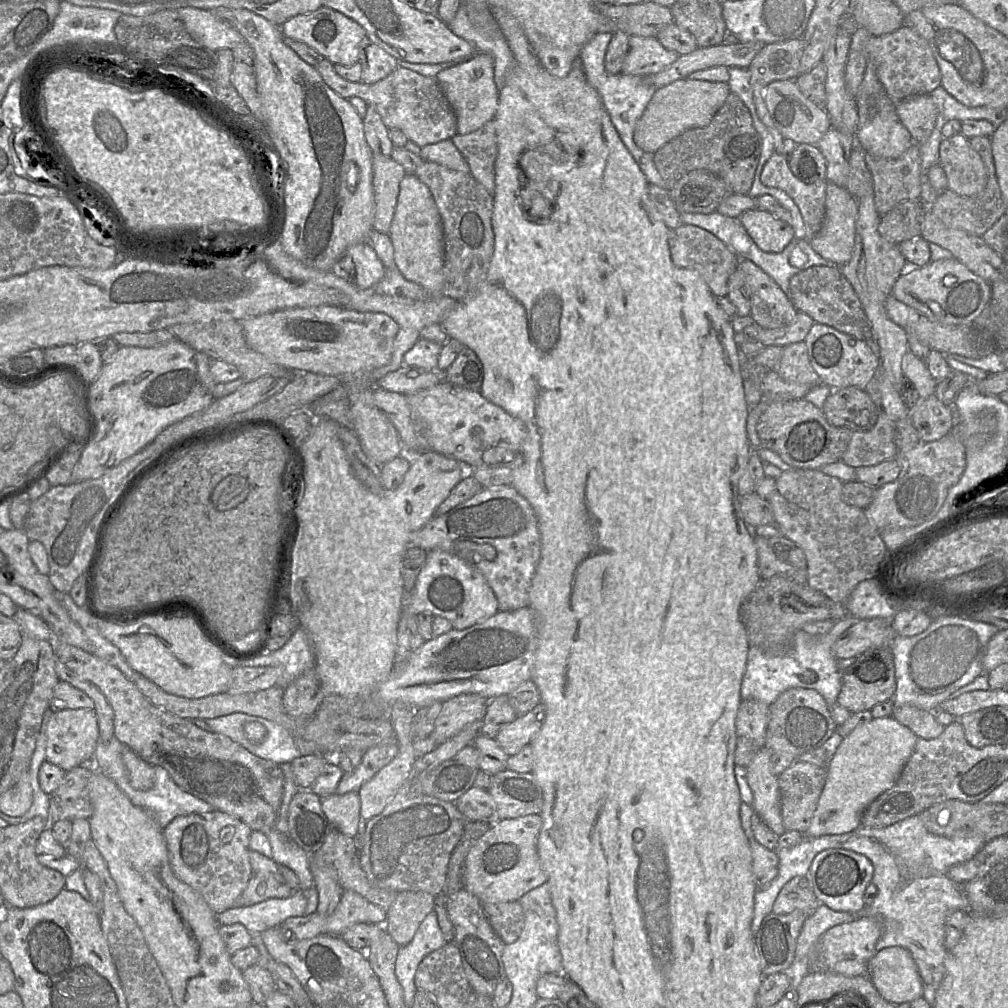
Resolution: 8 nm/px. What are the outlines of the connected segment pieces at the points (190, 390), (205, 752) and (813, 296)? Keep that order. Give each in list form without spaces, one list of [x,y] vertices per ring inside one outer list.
[[[178,339],[154,348],[119,347],[113,357],[103,363],[98,378],[89,386],[89,405],[95,427],[85,441],[71,483],[100,478],[107,470],[146,447],[168,426],[207,409],[214,401],[213,390],[216,385],[210,372],[211,362],[206,354]]]
[[[62,641],[53,642],[58,660],[82,679],[95,685],[113,711],[113,737],[152,766],[164,768],[185,792],[209,803],[216,810],[229,814],[262,833],[275,828],[284,793],[284,773],[279,765],[255,756],[230,738],[198,728],[190,719],[179,718],[152,705],[122,672],[102,659]]]
[[[812,266],[793,275],[789,282],[789,299],[798,312],[808,315],[814,322],[837,329],[874,346],[874,332],[861,301],[847,278],[836,268]]]

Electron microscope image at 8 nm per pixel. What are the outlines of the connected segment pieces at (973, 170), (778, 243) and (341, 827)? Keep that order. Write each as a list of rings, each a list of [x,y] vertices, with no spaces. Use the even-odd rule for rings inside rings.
[[[962,134],[942,139],[939,162],[947,177],[947,190],[959,195],[972,196],[986,186],[986,167],[979,153]]]
[[[754,208],[738,218],[754,243],[764,252],[781,253],[795,239],[793,227],[769,211]]]
[[[357,792],[332,793],[321,797],[321,808],[335,829],[349,837],[357,835],[362,821]]]

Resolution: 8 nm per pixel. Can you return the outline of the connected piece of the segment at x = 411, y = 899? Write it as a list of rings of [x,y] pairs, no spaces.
[[[398,892],[383,926],[399,947],[411,942],[421,922],[434,911],[434,901],[435,896],[429,893]]]

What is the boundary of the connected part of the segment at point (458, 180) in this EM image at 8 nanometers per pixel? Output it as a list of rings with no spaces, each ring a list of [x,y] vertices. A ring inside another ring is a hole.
[[[423,161],[414,175],[429,188],[439,210],[444,238],[442,293],[461,301],[474,294],[485,281],[494,252],[493,196],[471,173],[451,170]]]

